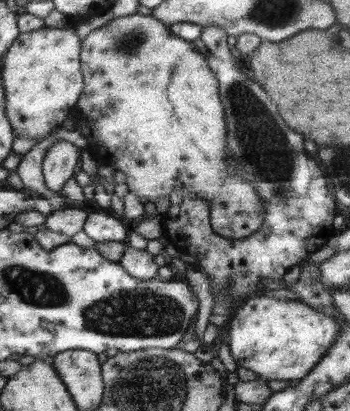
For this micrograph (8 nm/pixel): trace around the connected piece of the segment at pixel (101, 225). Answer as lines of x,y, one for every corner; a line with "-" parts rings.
94,211
88,214
82,231
94,242
124,242
126,240
126,229
122,218
112,212

